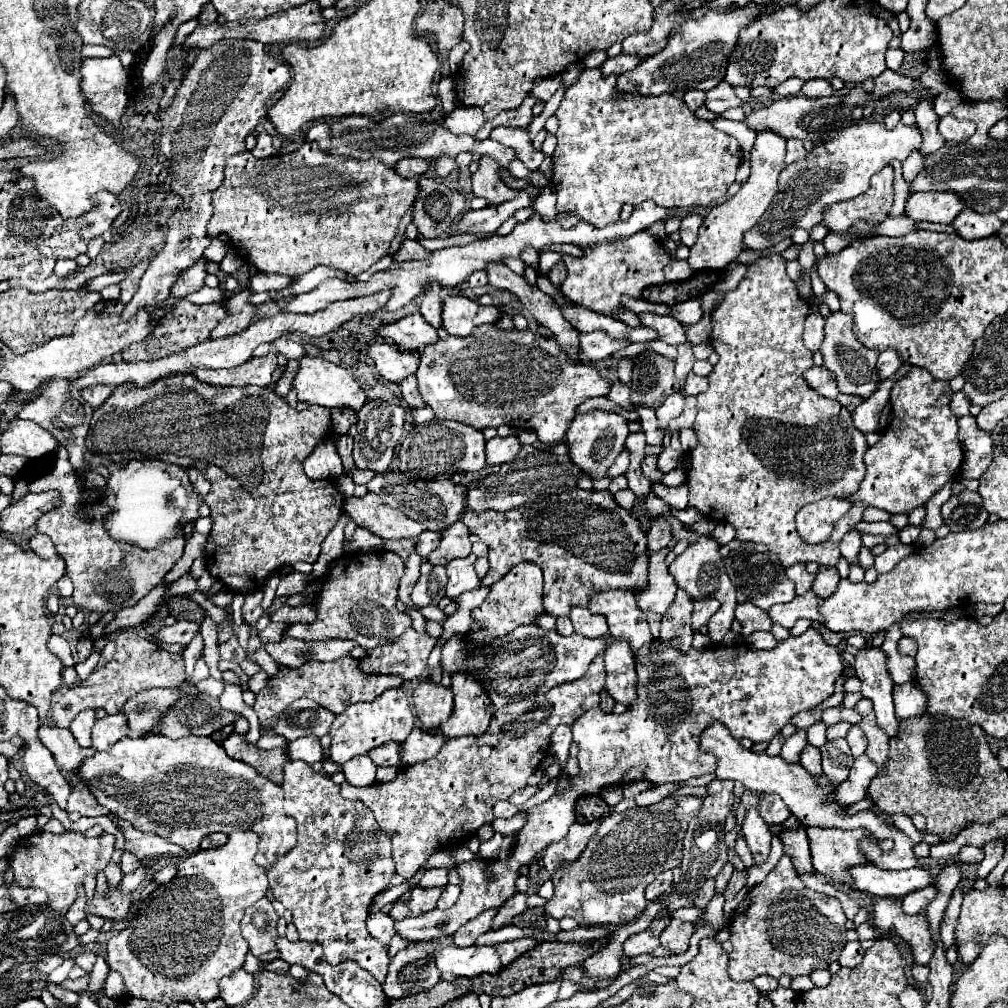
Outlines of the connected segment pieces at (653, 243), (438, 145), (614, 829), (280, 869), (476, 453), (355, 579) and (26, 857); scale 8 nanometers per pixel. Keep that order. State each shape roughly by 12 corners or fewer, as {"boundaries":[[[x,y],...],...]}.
{"boundaries":[[[648,232],[564,254],[560,292],[604,316],[666,282]],[[414,114],[330,122],[332,154],[404,158],[460,152],[516,158],[494,140],[452,134],[442,120]],[[664,798],[602,818],[554,870],[546,916],[632,922],[680,866],[702,806]],[[286,760],[298,844],[266,868],[300,940],[384,982],[368,934],[390,838],[328,774]],[[462,422],[416,426],[400,472],[440,482],[486,466],[486,438]],[[396,552],[338,558],[314,602],[306,642],[354,640],[364,650],[410,628],[395,606]],[[38,832],[8,862],[66,914],[78,884],[110,864],[114,836]]]}

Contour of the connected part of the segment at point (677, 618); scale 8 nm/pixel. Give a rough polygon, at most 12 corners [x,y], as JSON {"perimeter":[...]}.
{"perimeter":[[678,590],[662,616],[662,646],[692,648],[692,598]]}

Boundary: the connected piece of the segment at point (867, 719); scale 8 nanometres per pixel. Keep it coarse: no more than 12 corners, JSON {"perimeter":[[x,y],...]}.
{"perimeter":[[862,698],[854,706],[862,714],[858,724],[868,738],[866,756],[886,766],[890,738],[874,722],[872,702]]}

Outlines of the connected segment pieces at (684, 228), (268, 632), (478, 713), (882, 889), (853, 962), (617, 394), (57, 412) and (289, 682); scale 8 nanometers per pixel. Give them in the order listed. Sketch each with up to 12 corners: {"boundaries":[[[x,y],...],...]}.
{"boundaries":[[[688,214],[680,224],[682,244],[692,246],[702,218]],[[270,622],[258,638],[262,642],[278,642],[284,632],[284,622]],[[452,674],[444,738],[486,732],[494,708],[474,676]],[[854,866],[856,890],[874,896],[906,896],[934,884],[922,866],[882,870]],[[848,942],[840,954],[840,966],[854,968],[864,952],[860,942]],[[620,384],[612,386],[608,398],[624,410],[634,410],[630,388]],[[54,378],[18,418],[46,428],[84,460],[92,408],[68,380]],[[358,660],[280,668],[256,694],[260,726],[298,698],[334,714],[400,688],[394,674],[360,674]]]}

